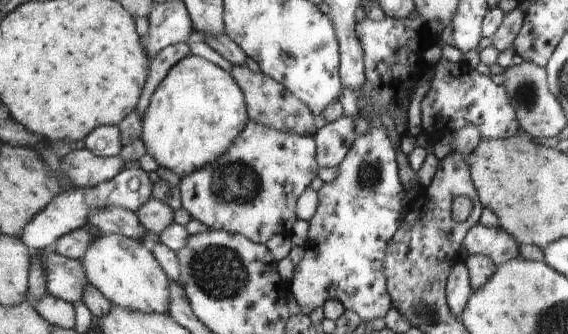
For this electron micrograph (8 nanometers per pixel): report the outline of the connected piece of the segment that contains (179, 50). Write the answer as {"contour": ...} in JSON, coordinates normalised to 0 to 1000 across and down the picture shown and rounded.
{"contour":[[[313,126],[308,135],[287,144],[273,162],[271,186],[266,195],[266,213],[255,251],[255,269],[250,275],[239,335],[236,335],[243,353],[252,353],[257,320],[262,314],[262,293],[283,257],[283,249],[289,246],[298,213],[333,162],[333,126]]]}

